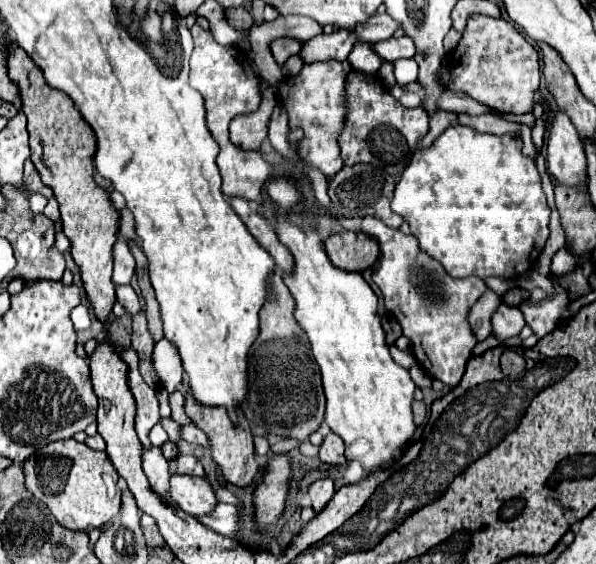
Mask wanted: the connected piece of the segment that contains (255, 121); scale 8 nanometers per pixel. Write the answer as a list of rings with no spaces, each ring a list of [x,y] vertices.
[[[267,87],[263,91],[261,107],[255,113],[239,115],[231,121],[231,127],[229,127],[231,143],[245,151],[257,151],[263,139],[267,137],[267,125],[275,103],[277,103],[277,93],[273,87]]]

